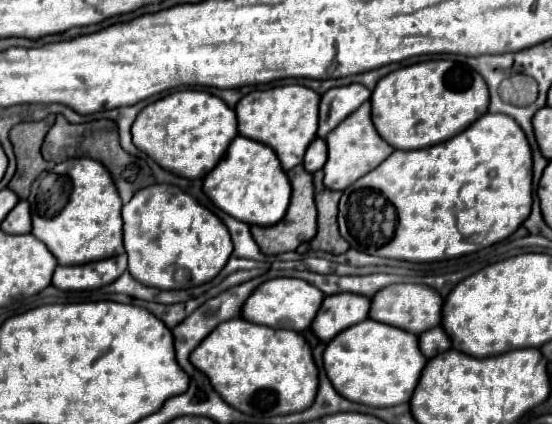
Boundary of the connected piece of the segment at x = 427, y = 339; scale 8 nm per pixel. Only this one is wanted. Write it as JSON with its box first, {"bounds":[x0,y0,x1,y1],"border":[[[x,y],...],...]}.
{"bounds":[419,326,451,358],"border":[[[439,326],[439,328],[431,328],[431,332],[423,332],[419,336],[419,346],[421,346],[421,352],[427,358],[431,358],[431,356],[437,356],[439,352],[447,352],[451,348],[451,338]]]}

